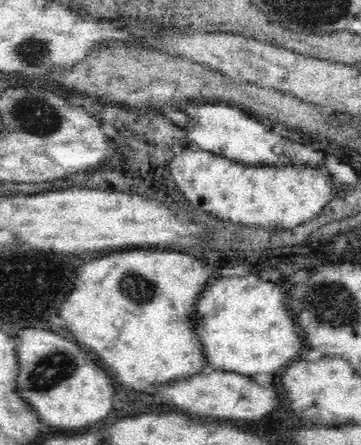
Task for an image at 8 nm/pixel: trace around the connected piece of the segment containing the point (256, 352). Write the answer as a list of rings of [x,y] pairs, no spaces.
[[[222,276],[212,280],[196,304],[195,316],[210,370],[240,372],[262,386],[270,386],[274,372],[303,360],[304,352],[310,348],[306,348],[306,338],[302,336],[286,298],[286,284],[256,280],[256,276]]]

